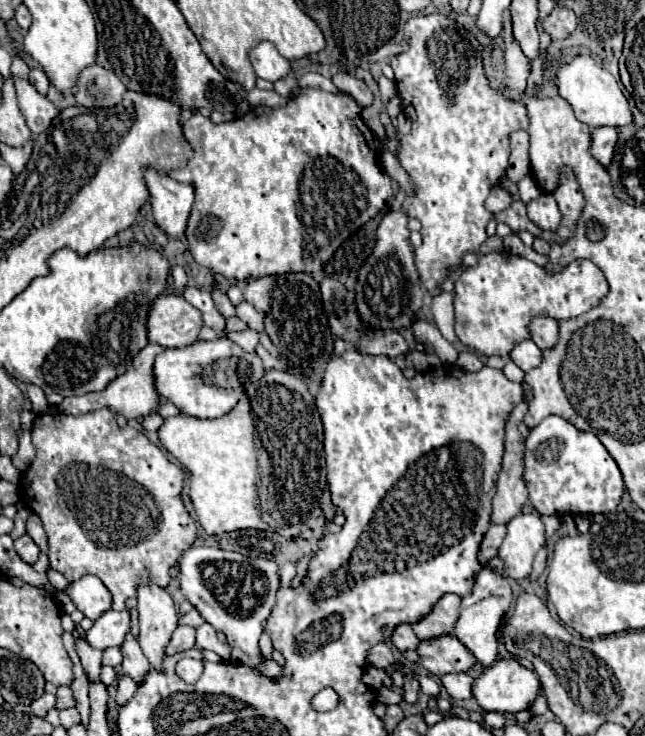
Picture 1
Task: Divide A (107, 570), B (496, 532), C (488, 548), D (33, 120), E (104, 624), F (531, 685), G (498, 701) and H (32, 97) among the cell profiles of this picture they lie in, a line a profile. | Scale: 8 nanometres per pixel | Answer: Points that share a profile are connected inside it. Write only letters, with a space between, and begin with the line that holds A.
A
B C
D H
E
F G

